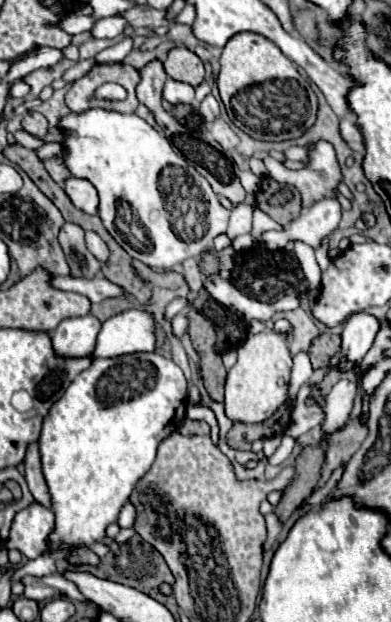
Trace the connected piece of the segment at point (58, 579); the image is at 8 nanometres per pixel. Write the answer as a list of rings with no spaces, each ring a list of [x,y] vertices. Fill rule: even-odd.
[[[60,573],[48,575],[48,577],[30,577],[26,575],[24,579],[26,591],[24,597],[34,599],[34,601],[48,601],[48,599],[72,599],[72,601],[80,601],[80,603],[88,603],[88,599],[78,591],[78,587],[74,583],[70,583],[68,579],[64,579]]]

